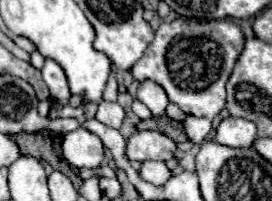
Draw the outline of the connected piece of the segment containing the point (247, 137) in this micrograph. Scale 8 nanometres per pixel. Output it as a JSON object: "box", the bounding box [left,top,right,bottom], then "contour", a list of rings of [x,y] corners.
{"box":[214,117,256,147],"contour":[[[236,117],[222,119],[214,137],[216,143],[228,147],[252,147],[254,139],[256,139],[256,125],[252,125],[252,121]]]}

